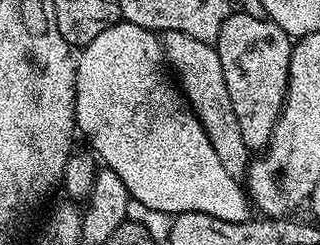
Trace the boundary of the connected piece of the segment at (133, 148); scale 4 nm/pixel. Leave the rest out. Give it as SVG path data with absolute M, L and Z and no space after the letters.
M120 19L117 24L111 25L105 31L101 31L101 35L97 35L97 39L93 39L93 43L82 46L80 53L83 54L78 54L75 66L75 123L78 132L81 134L82 140L84 137L91 144L89 146L90 152L106 168L112 169L121 178L121 183L125 183L131 199L138 201L138 203L143 203L156 211L170 215L204 213L205 215L213 215L217 219L225 219L229 223L245 223L252 220L253 206L244 186L236 178L231 177L229 171L225 171L225 167L221 167L221 159L217 159L217 151L213 151L213 143L209 143L209 135L205 135L205 127L201 127L197 115L188 105L180 86L173 80L172 74L165 64L160 38L152 30L142 29L133 23Z

